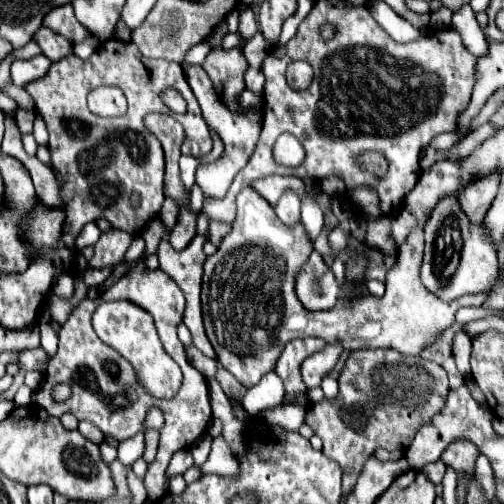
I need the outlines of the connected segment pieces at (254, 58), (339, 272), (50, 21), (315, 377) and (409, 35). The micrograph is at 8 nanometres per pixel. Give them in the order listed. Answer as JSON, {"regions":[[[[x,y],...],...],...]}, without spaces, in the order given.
{"regions":[[[[256,33],[244,47],[244,55],[246,55],[248,65],[254,69],[260,69],[264,55],[268,55],[270,49],[272,49],[272,45],[262,37],[262,33]]],[[[336,257],[331,269],[336,277],[336,280],[338,281],[338,284],[341,289],[347,286],[347,281],[345,278],[345,264],[341,261],[339,257]]],[[[60,5],[56,9],[52,9],[44,21],[42,21],[44,27],[52,29],[54,33],[66,37],[70,43],[80,43],[82,39],[86,39],[90,35],[90,31],[86,27],[80,27],[78,19],[74,17],[74,9],[72,5]]],[[[340,343],[326,345],[324,351],[318,351],[318,353],[310,355],[302,363],[302,377],[304,377],[304,383],[306,383],[308,389],[320,387],[320,381],[334,369],[342,351],[344,351],[344,347],[340,347]]],[[[372,1],[370,3],[370,11],[374,15],[374,19],[382,25],[382,29],[398,43],[410,43],[414,39],[418,39],[424,29],[416,29],[412,27],[404,17],[400,17],[392,7],[388,7],[384,1]]]]}

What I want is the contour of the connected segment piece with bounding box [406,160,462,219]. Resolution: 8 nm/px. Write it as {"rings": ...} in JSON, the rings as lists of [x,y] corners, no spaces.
{"rings":[[[442,160],[420,175],[418,185],[406,197],[406,209],[424,219],[426,211],[446,191],[456,189],[462,160]]]}

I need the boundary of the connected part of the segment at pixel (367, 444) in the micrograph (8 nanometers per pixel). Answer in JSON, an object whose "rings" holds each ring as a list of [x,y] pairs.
{"rings":[[[368,349],[352,351],[346,363],[356,365],[356,375],[352,375],[352,387],[344,387],[352,389],[352,399],[322,399],[320,403],[310,405],[306,415],[306,423],[324,443],[322,453],[342,467],[344,495],[352,491],[360,469],[374,455],[376,449],[406,451],[416,431],[444,407],[450,391],[446,371],[438,363],[426,361],[422,357],[400,355],[392,349]]]}

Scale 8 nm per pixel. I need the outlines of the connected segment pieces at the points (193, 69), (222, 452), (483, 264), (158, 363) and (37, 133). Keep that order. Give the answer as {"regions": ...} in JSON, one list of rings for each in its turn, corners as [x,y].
{"regions":[[[[200,65],[184,67],[186,79],[200,103],[204,121],[220,135],[224,145],[256,145],[260,135],[262,115],[258,109],[248,109],[244,115],[232,113],[216,97],[212,81]]],[[[220,436],[214,438],[207,461],[200,468],[202,475],[216,473],[222,476],[236,476],[239,473],[237,459],[229,445]]],[[[448,197],[442,199],[432,219],[424,227],[426,249],[424,263],[420,269],[420,279],[432,295],[444,301],[458,299],[462,295],[488,293],[498,279],[498,255],[492,243],[488,243],[488,235],[482,225],[470,225],[468,217],[462,213],[458,199]]],[[[114,301],[114,303],[96,307],[96,311],[92,315],[92,327],[106,345],[120,351],[120,355],[134,365],[140,383],[154,397],[172,399],[178,393],[180,383],[182,383],[182,371],[164,353],[164,347],[160,345],[160,339],[156,335],[156,327],[154,327],[150,313],[146,313],[144,309],[140,309],[138,305],[128,303],[128,301]]],[[[36,115],[36,121],[34,121],[34,139],[36,139],[36,143],[38,145],[48,145],[48,131],[46,131],[46,125],[44,125],[44,121],[42,121],[42,117],[40,115]]]]}

